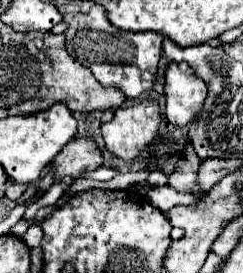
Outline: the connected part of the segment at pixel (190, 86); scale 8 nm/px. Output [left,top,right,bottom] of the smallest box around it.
[166,62,206,126]

